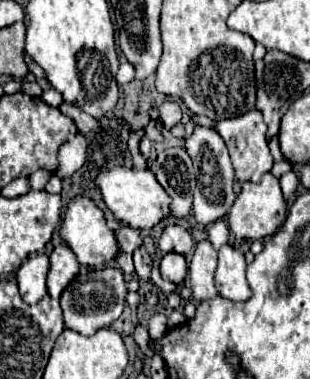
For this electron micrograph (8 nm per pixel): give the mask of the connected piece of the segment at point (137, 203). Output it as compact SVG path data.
M114 167L110 171L104 171L98 175L96 185L102 191L106 207L116 215L118 221L126 223L134 229L152 229L160 221L168 219L170 215L170 195L164 191L164 187L156 181L154 173L150 169L126 169L126 167Z

